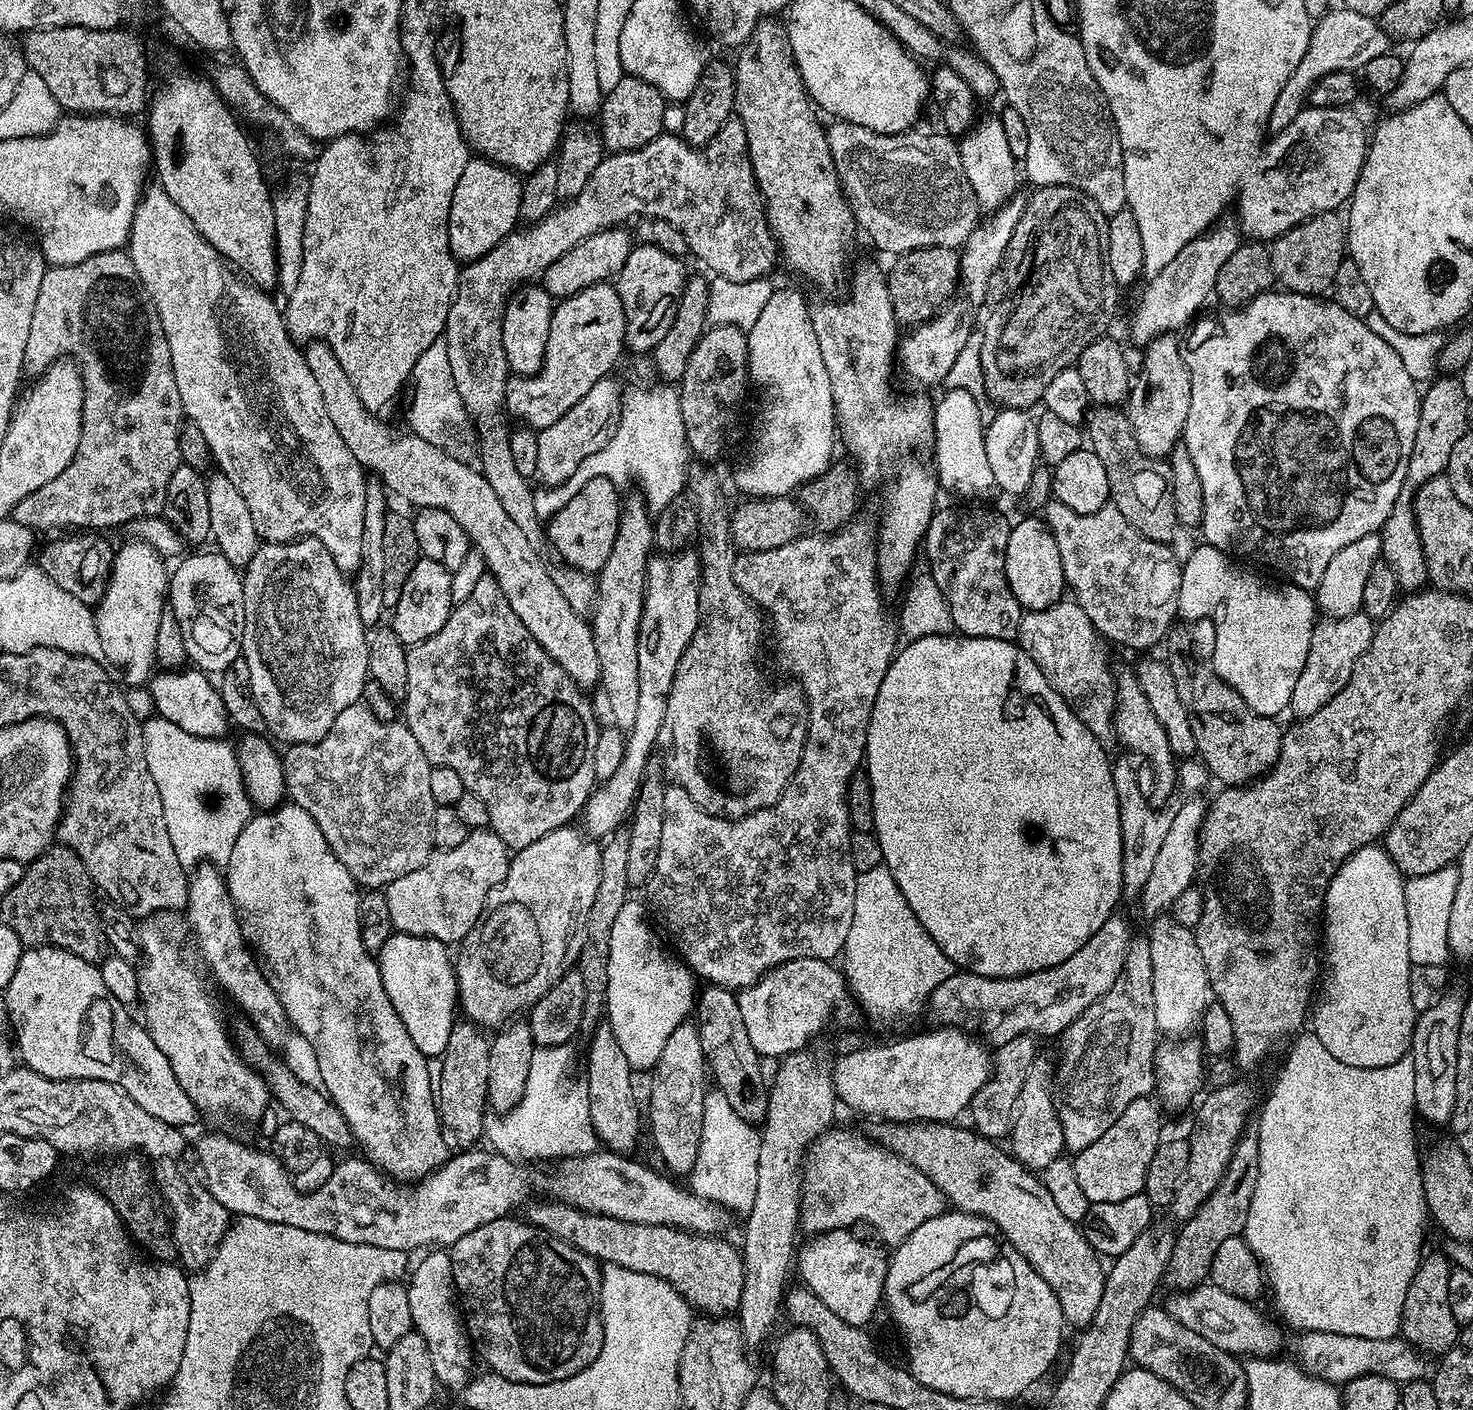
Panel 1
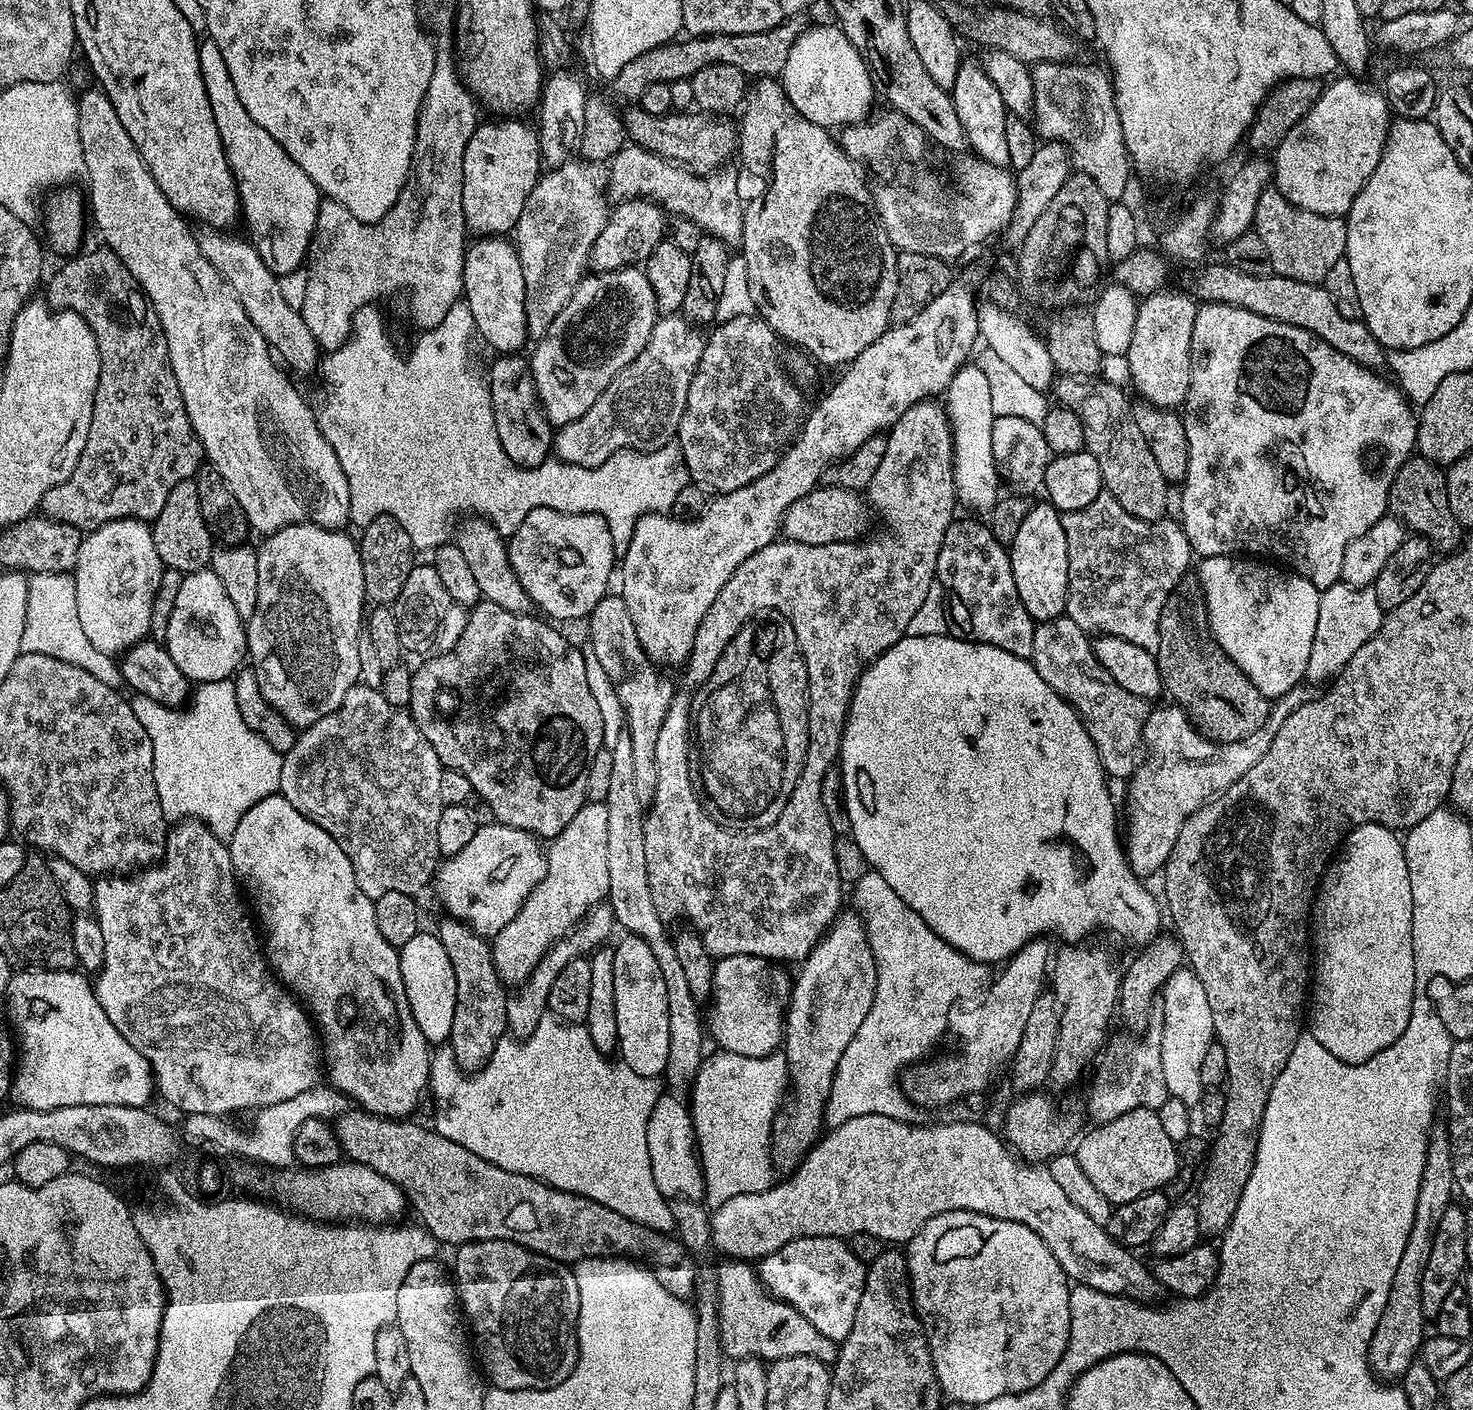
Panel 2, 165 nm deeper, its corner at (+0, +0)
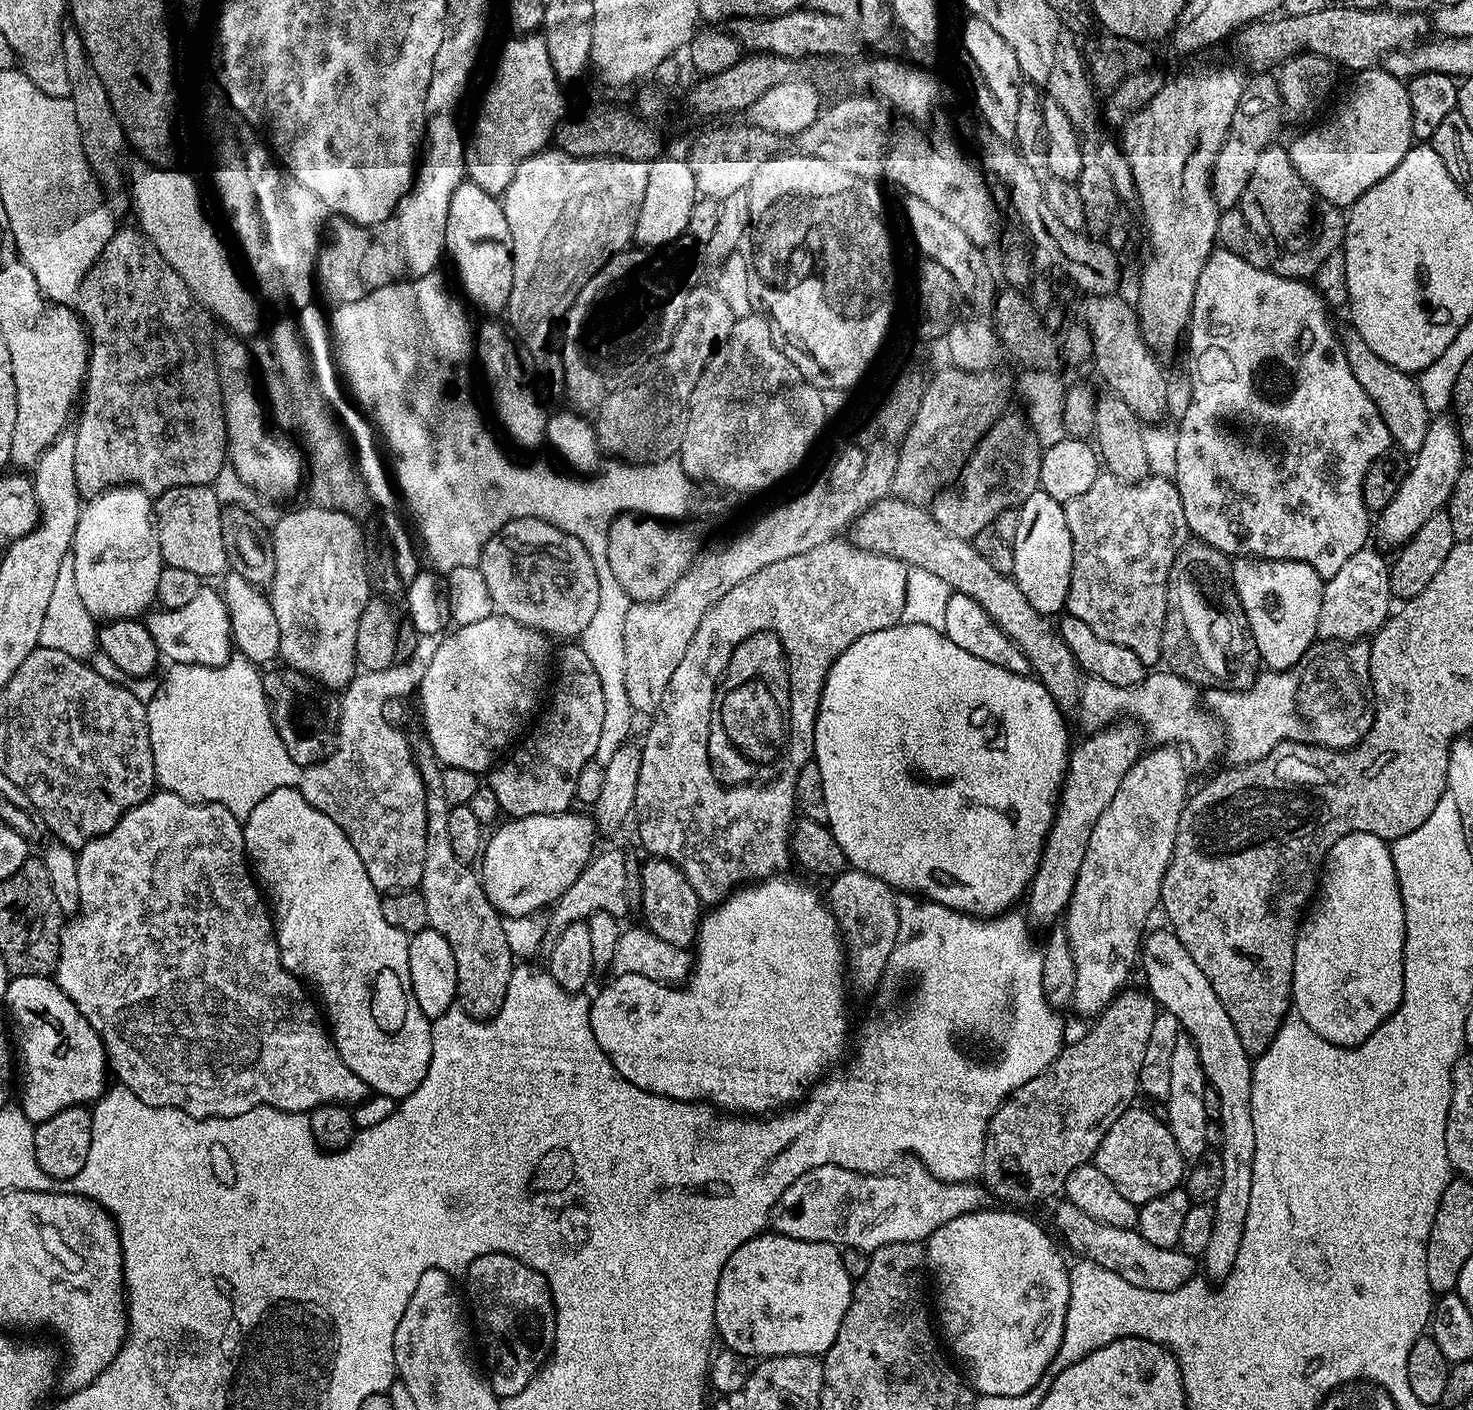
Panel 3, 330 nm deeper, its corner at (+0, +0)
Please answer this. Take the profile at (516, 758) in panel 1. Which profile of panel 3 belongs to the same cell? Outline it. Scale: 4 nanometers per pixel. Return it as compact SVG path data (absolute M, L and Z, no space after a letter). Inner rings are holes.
M572 642L569 648L564 648L560 653L555 653L554 656L554 688L556 684L556 693L552 696L552 705L547 708L546 711L539 717L540 729L537 732L529 731L526 739L523 741L524 748L517 747L515 751L511 753L512 757L503 764L503 762L497 763L495 767L487 773L486 786L494 794L494 798L498 800L498 806L501 813L505 817L515 818L521 820L527 816L560 816L563 812L569 811L573 807L576 799L576 787L578 786L578 774L582 774L582 770L587 764L593 763L596 760L596 751L598 750L598 738L602 738L602 722L606 720L606 702L602 699L602 682L598 682L598 674L594 671L594 665L590 662L590 658L586 658L586 650L581 648L579 643Z

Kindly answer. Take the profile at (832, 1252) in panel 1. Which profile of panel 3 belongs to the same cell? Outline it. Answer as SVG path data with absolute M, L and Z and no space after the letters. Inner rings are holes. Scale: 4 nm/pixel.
M775 1230L765 1231L763 1234L748 1240L744 1244L736 1244L732 1254L726 1256L726 1266L722 1266L722 1274L718 1278L718 1290L714 1298L714 1332L725 1349L729 1352L737 1352L738 1355L751 1358L767 1358L769 1356L815 1356L823 1357L830 1350L834 1338L838 1338L838 1326L842 1326L842 1318L846 1318L846 1310L852 1301L853 1278L846 1274L844 1257L841 1249L835 1244L823 1244L822 1242L806 1242L798 1238L790 1238Z

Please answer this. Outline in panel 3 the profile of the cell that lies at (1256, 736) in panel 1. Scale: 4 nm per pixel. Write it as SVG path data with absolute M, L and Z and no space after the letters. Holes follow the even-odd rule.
M1192 538L1176 556L1176 567L1168 582L1168 617L1162 634L1162 660L1167 671L1178 674L1200 690L1243 692L1256 683L1256 677L1262 671L1260 651L1231 582L1232 565L1233 561L1222 550Z

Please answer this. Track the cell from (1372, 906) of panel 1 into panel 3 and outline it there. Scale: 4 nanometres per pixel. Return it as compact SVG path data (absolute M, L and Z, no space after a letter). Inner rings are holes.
M1351 832L1338 838L1338 842L1334 842L1334 846L1330 846L1328 856L1324 859L1323 869L1318 877L1318 887L1314 893L1314 899L1296 929L1294 974L1292 975L1292 1008L1295 1015L1300 1016L1302 1022L1306 1022L1306 1026L1310 1026L1310 1030L1314 1030L1314 1034L1318 1034L1318 1038L1326 1038L1326 1042L1331 1044L1337 1044L1343 1048L1356 1048L1362 1042L1366 1042L1366 1038L1370 1038L1370 1034L1374 1034L1374 1030L1378 1030L1378 1026L1382 1026L1382 1022L1386 1022L1386 1018L1395 1014L1402 1002L1405 942L1406 914L1404 913L1404 903L1398 886L1398 874L1394 870L1394 858L1389 841L1378 838L1378 834L1370 834L1369 832Z

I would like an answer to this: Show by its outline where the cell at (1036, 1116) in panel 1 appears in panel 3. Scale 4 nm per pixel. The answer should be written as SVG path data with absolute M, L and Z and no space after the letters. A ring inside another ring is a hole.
M1156 746L1151 750L1124 775L1110 806L1099 815L1062 920L1078 974L1071 1007L1089 1018L1099 1016L1116 999L1127 985L1128 971L1137 967L1148 919L1160 904L1162 880L1172 861L1184 805L1190 799L1181 749Z

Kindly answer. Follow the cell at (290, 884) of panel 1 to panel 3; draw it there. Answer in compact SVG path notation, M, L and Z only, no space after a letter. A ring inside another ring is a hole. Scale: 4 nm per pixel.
M299 787L274 790L274 794L266 794L254 810L250 810L247 820L242 824L244 830L244 854L250 861L251 871L266 897L267 903L274 909L274 927L276 929L276 941L280 951L280 965L297 980L303 982L309 989L316 988L319 1007L330 1025L330 1035L336 1044L338 1054L362 1082L373 1093L380 1096L389 1096L393 1102L399 1102L405 1096L409 1096L414 1090L418 1090L418 1082L426 1078L430 1066L430 1054L432 1053L432 1025L426 1014L418 1010L418 1002L412 993L410 986L410 958L408 957L408 942L410 937L402 930L390 926L386 918L382 918L382 896L376 891L376 887L370 882L370 876L366 874L366 866L362 866L362 858L358 858L358 850L350 846L346 834L326 814L314 810L306 798L302 798Z

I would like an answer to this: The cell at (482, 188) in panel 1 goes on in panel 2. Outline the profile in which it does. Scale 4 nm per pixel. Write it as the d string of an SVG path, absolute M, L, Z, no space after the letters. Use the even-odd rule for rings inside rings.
M492 118L489 124L484 122L477 123L474 134L470 134L470 142L466 142L466 154L462 158L462 214L464 215L464 227L469 233L475 234L477 237L500 236L508 234L515 229L518 218L522 214L522 206L526 206L526 198L530 198L530 194L534 190L534 186L539 182L542 175L542 161L540 159L540 134L535 127L532 128L528 124L523 124L520 118Z

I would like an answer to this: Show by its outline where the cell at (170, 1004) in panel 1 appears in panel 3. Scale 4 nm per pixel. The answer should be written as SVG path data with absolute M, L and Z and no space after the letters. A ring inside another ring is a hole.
M157 791L149 800L124 813L106 834L79 849L76 861L80 910L63 925L54 979L70 1002L78 1006L86 1022L96 1028L104 1044L104 1053L108 1055L111 1075L115 1079L117 1076L120 1079L117 1081L139 1100L159 1108L177 1108L199 1120L213 1120L216 1116L237 1116L246 1114L246 1110L263 1107L309 1113L322 1104L353 1106L370 1096L366 1082L362 1082L362 1078L342 1062L329 1029L305 985L280 965L273 913L246 863L241 821L236 820L226 806L194 804L173 792Z

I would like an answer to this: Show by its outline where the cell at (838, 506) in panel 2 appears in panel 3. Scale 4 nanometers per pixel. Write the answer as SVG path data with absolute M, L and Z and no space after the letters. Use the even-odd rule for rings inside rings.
M889 494L882 500L875 500L868 505L851 521L852 540L864 552L873 552L876 558L891 558L909 569L921 568L928 573L935 574L942 578L942 581L949 584L952 590L962 592L974 598L982 610L1011 640L1026 654L1026 658L1032 663L1032 672L1035 679L1042 685L1045 693L1051 696L1055 704L1061 710L1075 709L1080 703L1080 691L1082 689L1082 669L1077 664L1074 654L1066 646L1066 642L1060 636L1057 625L1047 616L1040 616L1030 602L1026 602L1026 594L1016 585L1015 579L1009 574L999 572L987 561L987 559L977 550L972 540L963 540L950 530L942 530L938 522L933 518L931 511L927 507L910 500L901 500L895 495Z

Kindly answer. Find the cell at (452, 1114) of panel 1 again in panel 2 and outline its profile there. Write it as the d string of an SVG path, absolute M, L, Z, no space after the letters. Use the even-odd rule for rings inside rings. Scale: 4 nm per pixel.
M444 918L440 924L440 929L438 929L438 935L442 947L446 949L446 954L450 954L450 966L454 966L454 978L456 979L454 1026L450 1030L447 1043L451 1047L458 1066L463 1072L471 1074L484 1067L484 1063L494 1054L494 1050L500 1047L501 1040L505 1039L508 1032L506 1006L508 1005L509 993L496 972L496 967L492 961L492 946L485 937L478 935L468 924L451 918Z

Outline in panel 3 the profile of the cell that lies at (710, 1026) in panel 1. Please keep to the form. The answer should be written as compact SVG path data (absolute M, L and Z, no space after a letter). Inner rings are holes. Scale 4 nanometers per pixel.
M648 858L645 861L644 869L640 872L640 908L644 911L645 920L643 923L649 932L658 934L662 942L670 942L670 946L691 949L700 934L702 919L702 905L698 894L694 894L694 886L690 886L690 882L686 882L686 874L682 874L682 870L678 870L668 860Z

